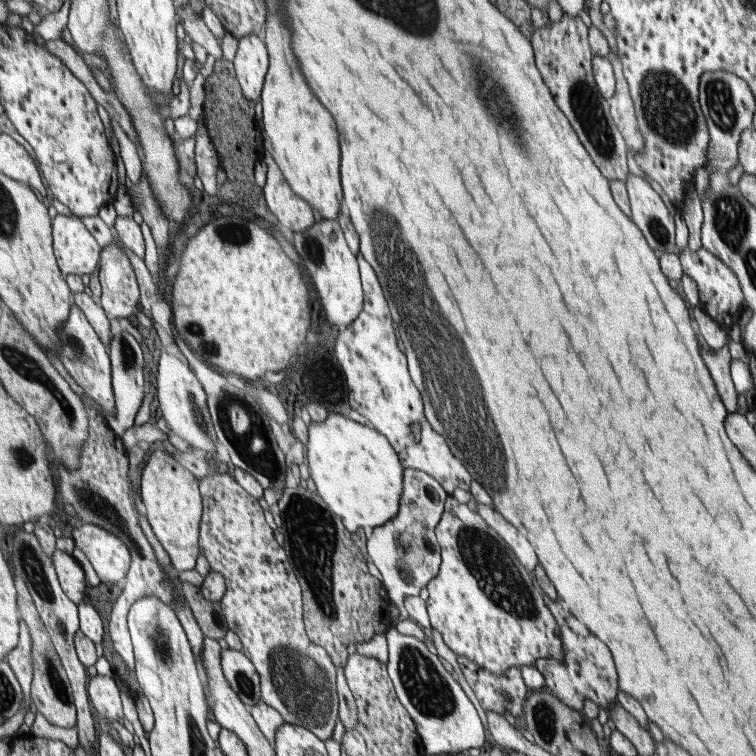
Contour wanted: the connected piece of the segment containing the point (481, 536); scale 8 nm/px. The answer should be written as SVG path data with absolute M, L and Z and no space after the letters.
M447 496L443 514L435 526L435 538L441 548L441 564L437 576L425 586L429 592L425 606L431 630L435 628L441 634L445 646L451 648L451 654L469 658L471 662L477 662L477 666L497 674L511 666L533 666L535 658L555 658L557 662L563 660L563 642L557 620L545 606L539 586L535 582L531 584L533 574L525 570L525 566L505 546L505 540L501 540L477 512L471 512L465 504L459 504Z

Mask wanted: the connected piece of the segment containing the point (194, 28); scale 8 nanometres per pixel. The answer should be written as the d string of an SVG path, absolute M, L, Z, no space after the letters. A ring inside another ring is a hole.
M181 8L183 14L183 26L181 32L185 34L187 40L197 42L199 46L203 46L207 50L207 54L211 54L215 60L221 60L221 48L219 48L219 40L211 34L211 30L205 26L203 18L199 14L195 14L191 8Z

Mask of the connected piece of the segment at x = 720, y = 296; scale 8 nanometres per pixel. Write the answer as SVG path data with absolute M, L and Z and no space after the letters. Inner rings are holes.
M681 250L679 254L681 260L681 270L683 274L687 274L695 284L697 284L697 302L699 306L707 312L707 316L711 316L713 322L719 324L721 330L731 330L731 326L735 322L739 322L739 308L743 306L743 292L739 288L739 282L735 278L735 274L711 252L707 250Z

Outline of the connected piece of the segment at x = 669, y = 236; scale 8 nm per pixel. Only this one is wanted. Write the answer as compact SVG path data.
M627 174L625 190L633 224L643 232L649 248L657 252L673 252L673 216L651 190L651 186L633 174Z

